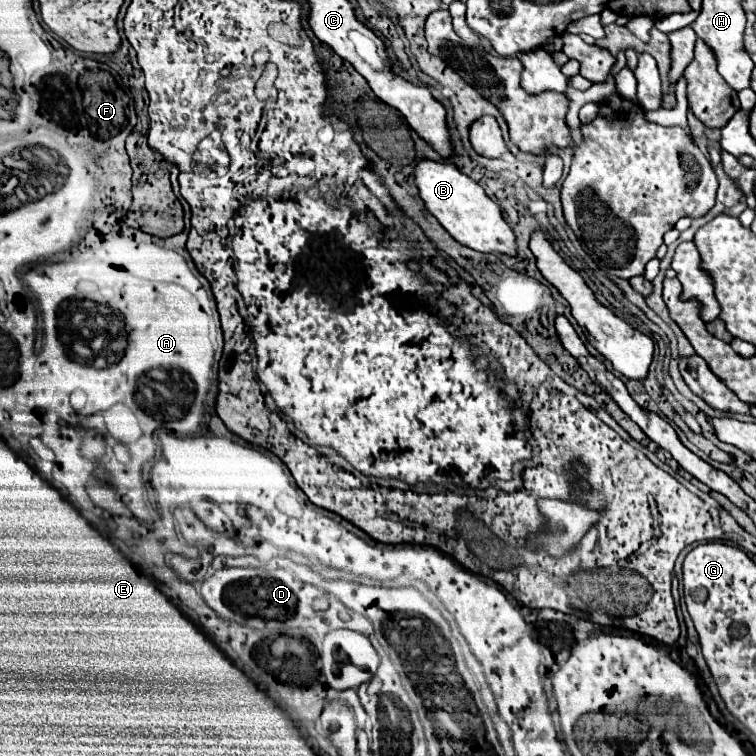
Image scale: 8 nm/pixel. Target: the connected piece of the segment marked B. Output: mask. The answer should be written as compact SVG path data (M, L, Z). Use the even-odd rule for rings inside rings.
M423 160L415 166L415 180L427 210L439 220L439 224L463 246L481 254L505 254L517 256L517 238L511 226L503 220L501 208L493 202L485 190L457 170L451 162Z

